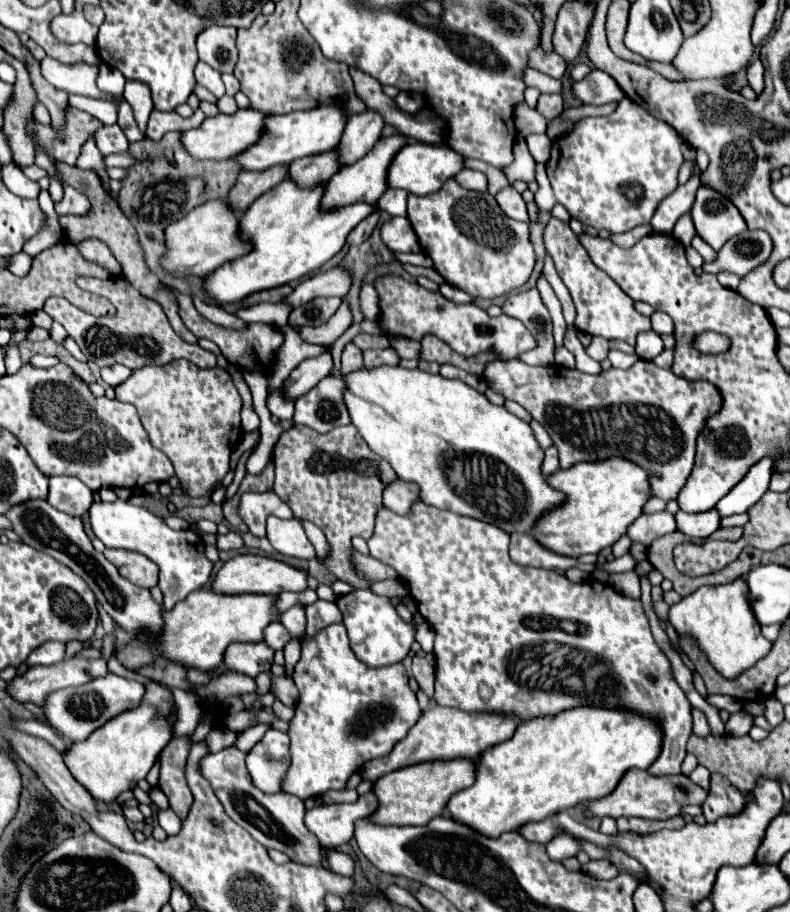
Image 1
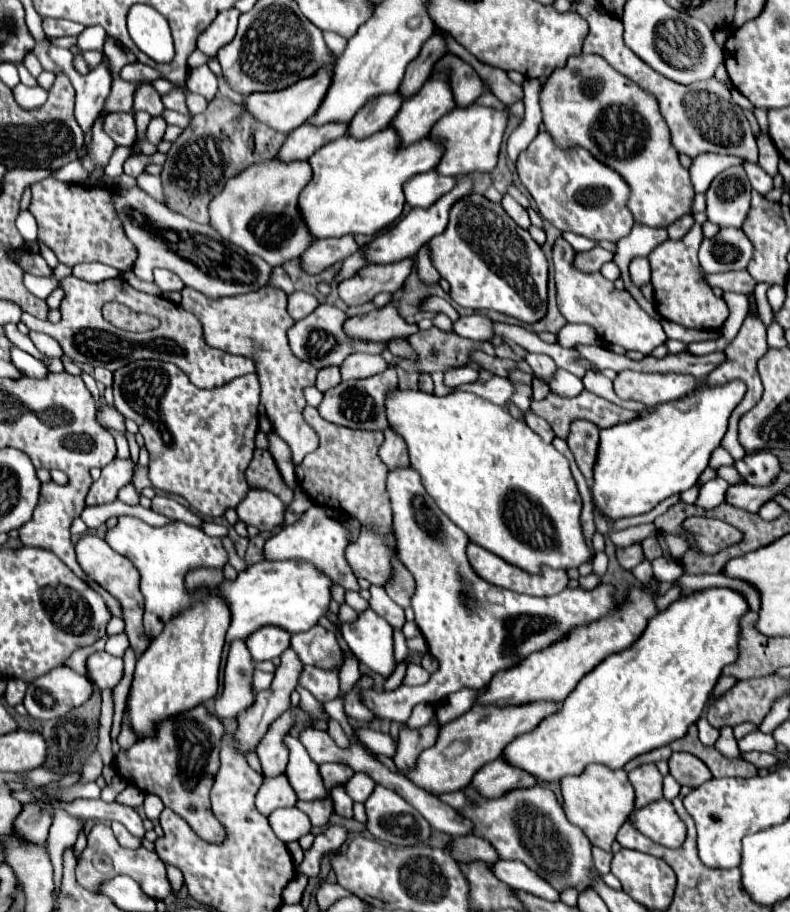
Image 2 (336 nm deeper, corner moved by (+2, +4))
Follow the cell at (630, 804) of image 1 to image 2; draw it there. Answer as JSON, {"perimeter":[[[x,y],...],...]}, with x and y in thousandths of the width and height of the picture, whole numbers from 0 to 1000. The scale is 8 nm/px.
{"perimeter":[[[744,839],[737,850],[716,852],[709,856],[714,889],[727,905],[732,905],[749,927],[775,933],[782,909],[803,889],[803,863],[790,843],[772,843],[767,839]]]}

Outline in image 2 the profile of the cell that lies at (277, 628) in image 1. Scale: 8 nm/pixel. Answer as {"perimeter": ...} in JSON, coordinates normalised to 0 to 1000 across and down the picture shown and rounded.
{"perimeter":[[[397,685],[392,692],[370,696],[367,709],[372,709],[385,729],[423,731],[433,725],[433,712],[428,709],[423,694],[408,685]]]}

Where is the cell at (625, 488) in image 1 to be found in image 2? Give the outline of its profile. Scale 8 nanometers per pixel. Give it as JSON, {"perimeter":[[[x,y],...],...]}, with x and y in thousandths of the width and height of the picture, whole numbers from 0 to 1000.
{"perimeter":[[[924,418],[904,427],[896,427],[886,420],[873,433],[858,440],[848,440],[843,444],[825,446],[823,453],[813,455],[810,459],[777,466],[767,473],[762,470],[757,501],[752,508],[752,532],[747,536],[754,560],[765,565],[770,571],[782,571],[790,567],[820,563],[843,545],[851,545],[856,541],[878,534],[886,519],[896,512],[899,497],[911,488],[914,477],[919,475],[922,468],[922,457],[929,451],[929,446],[937,442],[942,431],[944,431],[944,422],[939,422],[937,418]]]}

